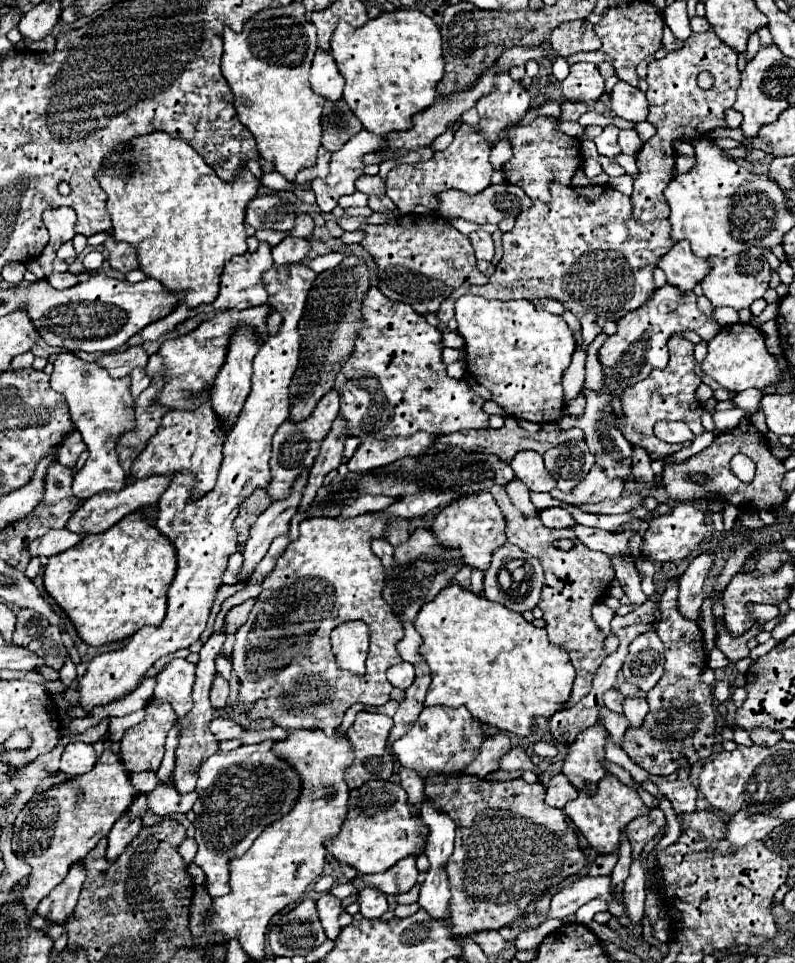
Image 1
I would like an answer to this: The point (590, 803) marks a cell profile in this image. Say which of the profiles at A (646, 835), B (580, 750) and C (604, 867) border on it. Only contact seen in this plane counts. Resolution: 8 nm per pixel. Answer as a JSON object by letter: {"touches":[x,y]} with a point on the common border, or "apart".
{"A":{"touches":[635,818]},"B":{"touches":[596,787]},"C":{"touches":[606,854]}}

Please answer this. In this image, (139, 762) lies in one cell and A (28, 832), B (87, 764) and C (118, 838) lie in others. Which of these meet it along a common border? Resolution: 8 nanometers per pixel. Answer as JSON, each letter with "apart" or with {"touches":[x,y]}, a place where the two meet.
{"A":{"touches":[122,762]},"B":"apart","C":"apart"}

